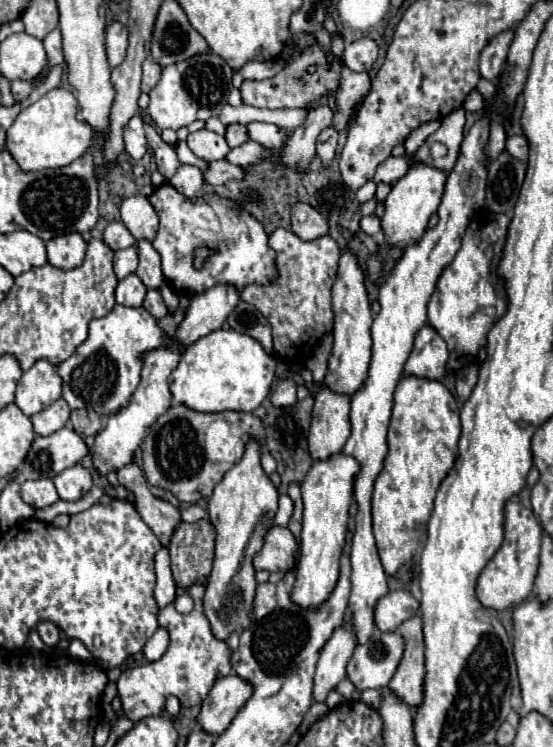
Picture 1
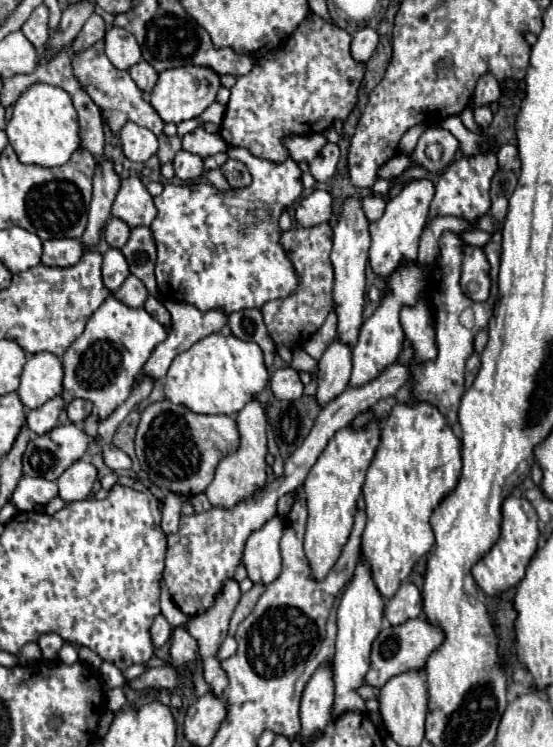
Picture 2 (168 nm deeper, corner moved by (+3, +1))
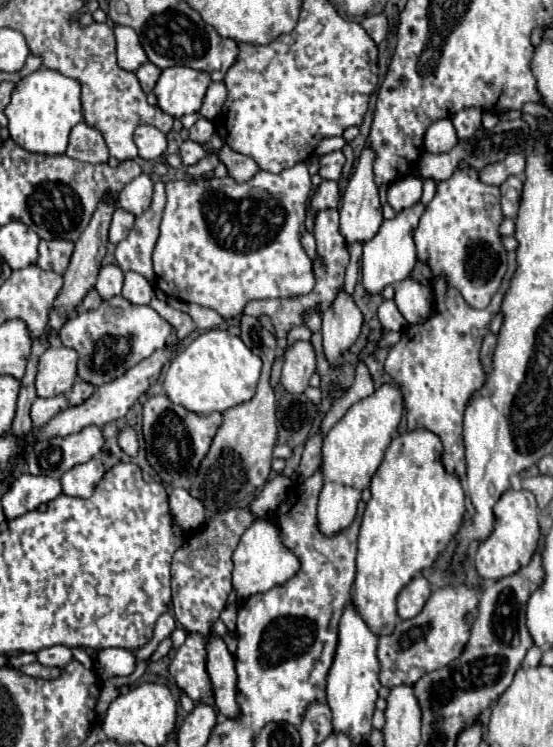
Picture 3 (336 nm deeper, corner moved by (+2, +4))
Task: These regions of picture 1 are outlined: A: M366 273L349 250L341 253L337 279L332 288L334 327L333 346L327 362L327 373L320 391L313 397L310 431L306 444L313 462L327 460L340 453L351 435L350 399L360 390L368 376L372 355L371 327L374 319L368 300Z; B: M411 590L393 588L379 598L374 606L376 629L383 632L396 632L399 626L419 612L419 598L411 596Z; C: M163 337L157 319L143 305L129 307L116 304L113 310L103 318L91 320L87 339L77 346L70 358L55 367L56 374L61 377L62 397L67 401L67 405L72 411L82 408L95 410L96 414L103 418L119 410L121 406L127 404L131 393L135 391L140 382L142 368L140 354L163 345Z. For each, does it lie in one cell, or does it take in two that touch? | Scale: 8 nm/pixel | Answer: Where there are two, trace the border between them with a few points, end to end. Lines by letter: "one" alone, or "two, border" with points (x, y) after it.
A: two, border (322, 387), (327, 386), (350, 398)
B: one
C: one

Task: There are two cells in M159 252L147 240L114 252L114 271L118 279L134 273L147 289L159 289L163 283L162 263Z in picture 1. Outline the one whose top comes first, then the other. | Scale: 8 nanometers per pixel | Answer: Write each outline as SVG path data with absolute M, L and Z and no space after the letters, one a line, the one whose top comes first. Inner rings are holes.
M147 240L136 241L138 248L138 268L134 272L147 289L159 289L163 283L162 263L159 252Z
M137 245L114 252L114 271L118 279L134 273L138 268Z

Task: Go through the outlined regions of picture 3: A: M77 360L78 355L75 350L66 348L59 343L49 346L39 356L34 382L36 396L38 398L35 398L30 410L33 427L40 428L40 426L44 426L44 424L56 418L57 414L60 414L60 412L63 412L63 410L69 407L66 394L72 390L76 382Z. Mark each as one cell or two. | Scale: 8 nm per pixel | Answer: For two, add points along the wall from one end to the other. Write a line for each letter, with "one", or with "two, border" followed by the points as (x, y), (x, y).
A: two, border (65, 395), (59, 393), (50, 397), (38, 397)

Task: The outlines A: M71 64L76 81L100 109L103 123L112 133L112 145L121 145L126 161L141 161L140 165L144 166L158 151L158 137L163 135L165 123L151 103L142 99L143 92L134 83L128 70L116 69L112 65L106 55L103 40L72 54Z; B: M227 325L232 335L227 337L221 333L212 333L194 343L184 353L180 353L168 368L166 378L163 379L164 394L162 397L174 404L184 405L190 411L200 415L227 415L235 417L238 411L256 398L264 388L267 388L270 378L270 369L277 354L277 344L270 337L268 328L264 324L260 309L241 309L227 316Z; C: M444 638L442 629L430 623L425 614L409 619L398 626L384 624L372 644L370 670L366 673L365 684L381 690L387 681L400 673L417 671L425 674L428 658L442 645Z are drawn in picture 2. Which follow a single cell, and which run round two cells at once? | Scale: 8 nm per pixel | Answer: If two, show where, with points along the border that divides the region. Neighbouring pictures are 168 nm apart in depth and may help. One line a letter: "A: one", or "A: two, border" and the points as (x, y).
A: two, border (157, 137), (146, 126), (129, 121), (120, 130), (120, 143)
B: two, border (232, 334), (238, 338), (253, 342), (260, 349), (263, 363), (268, 368)
C: one

